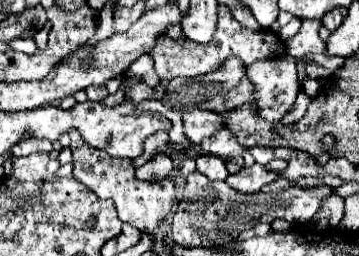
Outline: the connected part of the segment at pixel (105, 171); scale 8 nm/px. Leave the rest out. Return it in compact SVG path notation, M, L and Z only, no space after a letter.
M69 130L71 136L71 152L73 152L73 176L83 182L89 190L93 190L99 198L111 198L117 206L117 214L121 222L133 224L139 230L153 230L159 226L159 222L173 212L173 206L177 204L175 186L171 180L163 180L163 186L159 182L139 182L135 178L135 168L127 158L111 158L105 152L91 148L77 130Z

